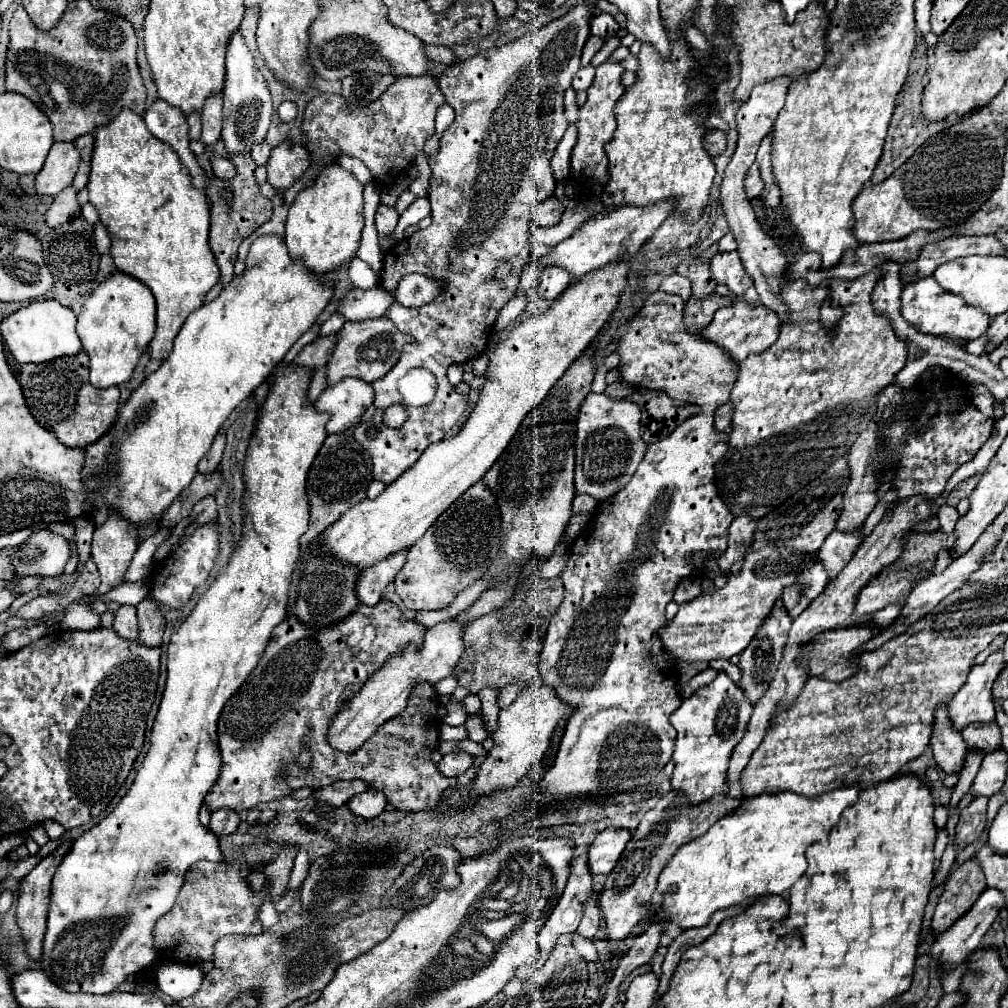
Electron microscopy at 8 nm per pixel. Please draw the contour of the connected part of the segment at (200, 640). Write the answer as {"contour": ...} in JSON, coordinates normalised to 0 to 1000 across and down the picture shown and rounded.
{"contour":[[[276,362],[244,451],[242,533],[228,553],[226,563],[198,592],[194,604],[169,634],[165,684],[149,727],[149,743],[133,777],[109,809],[73,834],[69,846],[54,866],[42,955],[50,973],[62,977],[63,983],[111,985],[127,969],[151,957],[155,951],[151,922],[155,914],[171,902],[183,876],[183,866],[198,852],[220,854],[216,830],[198,816],[196,807],[204,787],[220,765],[214,727],[218,705],[254,662],[272,622],[282,616],[288,572],[300,551],[296,535],[306,525],[304,469],[323,436],[321,422],[327,416],[327,412],[313,410],[310,402],[304,402],[306,378],[308,370],[304,366]]]}

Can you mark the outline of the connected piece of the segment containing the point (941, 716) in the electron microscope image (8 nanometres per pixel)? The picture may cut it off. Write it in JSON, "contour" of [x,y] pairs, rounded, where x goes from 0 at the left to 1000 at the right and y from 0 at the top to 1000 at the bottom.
{"contour":[[[940,697],[931,699],[927,709],[927,727],[923,733],[923,741],[927,745],[927,753],[931,761],[938,767],[952,765],[958,753],[958,737],[954,729],[944,721],[940,711]]]}

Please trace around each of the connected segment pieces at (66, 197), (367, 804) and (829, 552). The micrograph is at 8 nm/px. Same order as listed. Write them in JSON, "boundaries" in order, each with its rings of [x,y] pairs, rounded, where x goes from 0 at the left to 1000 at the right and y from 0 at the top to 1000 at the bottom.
{"boundaries":[[[[65,186],[60,193],[54,195],[45,217],[50,226],[58,226],[62,221],[75,215],[77,211],[79,211],[79,205],[75,199],[75,189],[71,186]]],[[[365,783],[363,787],[355,787],[355,791],[349,791],[343,801],[355,809],[355,811],[361,811],[361,813],[369,813],[373,809],[377,809],[383,801],[383,791],[379,785],[371,785],[371,783]]],[[[827,527],[823,529],[823,533],[819,533],[815,545],[812,547],[812,553],[815,555],[823,574],[827,574],[839,563],[851,541],[853,541],[853,527],[847,527],[845,531]]]]}

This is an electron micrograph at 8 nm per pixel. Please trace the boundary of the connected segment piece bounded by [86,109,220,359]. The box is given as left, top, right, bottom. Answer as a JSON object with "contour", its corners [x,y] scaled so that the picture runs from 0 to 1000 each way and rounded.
{"contour":[[[121,108],[117,116],[109,122],[93,128],[93,150],[89,162],[89,180],[87,191],[89,201],[99,211],[101,223],[115,239],[109,245],[109,253],[117,265],[117,269],[131,273],[141,279],[151,293],[155,295],[155,334],[149,340],[149,352],[155,356],[163,356],[171,338],[175,336],[179,324],[185,314],[200,305],[202,293],[216,281],[218,269],[212,259],[212,253],[206,245],[206,225],[208,225],[208,203],[200,191],[190,186],[187,168],[181,166],[177,154],[169,148],[169,144],[157,140],[145,126],[141,114],[129,112],[129,108]]]}

